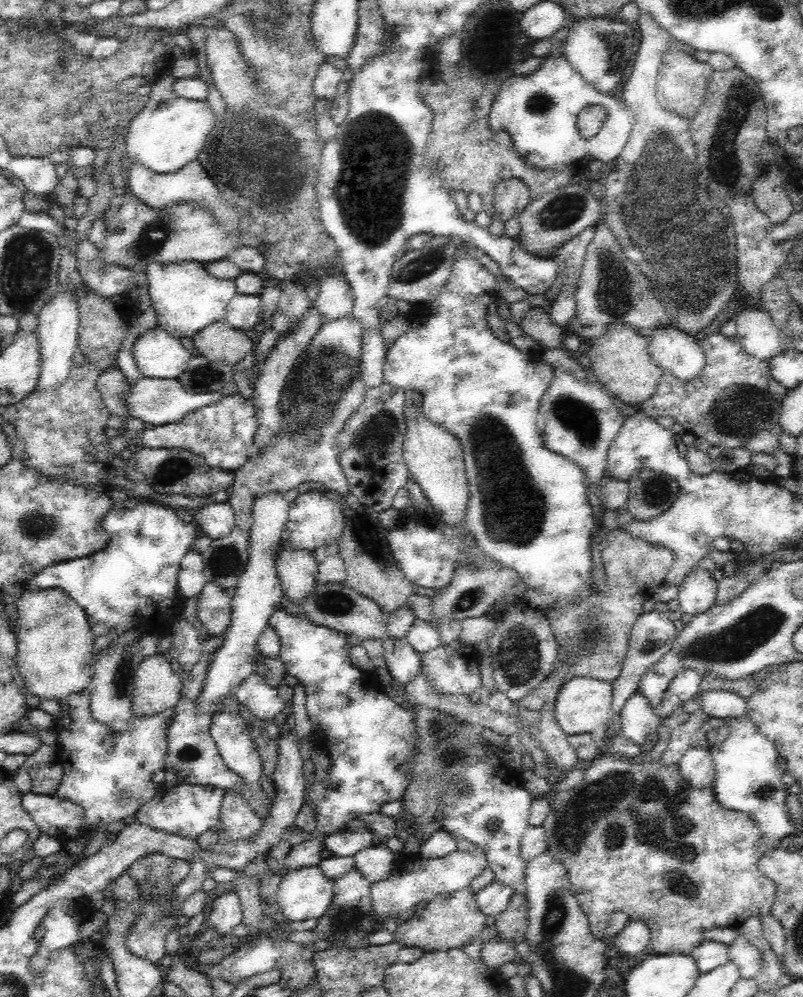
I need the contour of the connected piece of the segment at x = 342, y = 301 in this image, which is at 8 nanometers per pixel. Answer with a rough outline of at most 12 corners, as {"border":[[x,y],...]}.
{"border":[[343,273],[319,279],[315,306],[323,322],[351,314],[354,296]]}

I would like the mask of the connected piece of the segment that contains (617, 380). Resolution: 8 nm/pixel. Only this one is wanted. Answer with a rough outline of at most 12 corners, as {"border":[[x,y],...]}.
{"border":[[606,325],[583,359],[616,399],[639,407],[664,371],[648,338]]}

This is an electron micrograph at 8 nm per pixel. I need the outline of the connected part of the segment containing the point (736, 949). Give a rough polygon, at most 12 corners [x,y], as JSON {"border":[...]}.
{"border":[[739,934],[728,958],[741,978],[754,979],[763,966],[761,952]]}

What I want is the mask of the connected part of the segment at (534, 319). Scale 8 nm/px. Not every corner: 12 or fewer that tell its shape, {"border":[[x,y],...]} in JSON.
{"border":[[530,307],[520,327],[541,346],[558,348],[567,330],[547,307]]}

